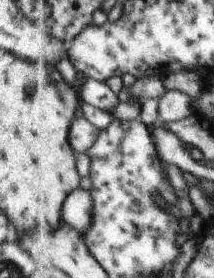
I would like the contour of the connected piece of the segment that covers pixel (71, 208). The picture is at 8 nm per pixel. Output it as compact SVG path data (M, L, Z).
M81 187L73 191L65 201L64 209L64 221L85 235L93 223L94 197L92 190L85 190Z

